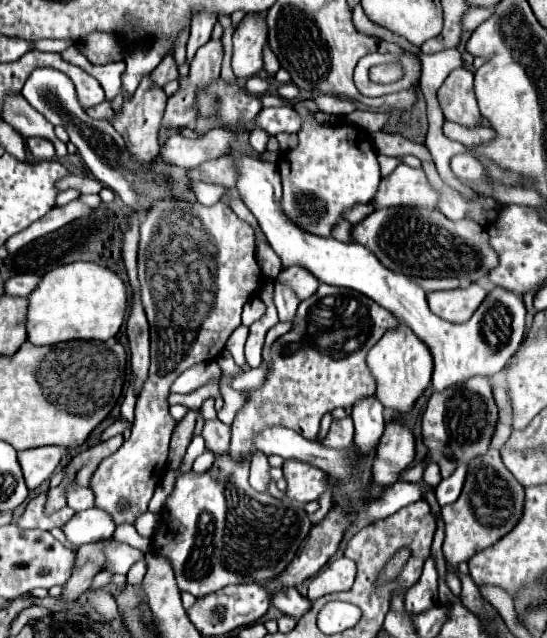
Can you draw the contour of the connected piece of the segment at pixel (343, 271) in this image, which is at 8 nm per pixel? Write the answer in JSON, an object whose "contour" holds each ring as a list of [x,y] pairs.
{"contour":[[[233,149],[229,151],[229,155],[237,159],[237,167],[239,167],[237,189],[243,197],[243,203],[259,221],[273,251],[281,257],[283,269],[297,265],[313,273],[313,277],[317,277],[321,283],[355,289],[371,297],[375,303],[383,305],[385,309],[389,309],[397,319],[405,321],[415,331],[415,335],[421,337],[431,349],[433,363],[435,363],[433,381],[431,381],[433,391],[441,393],[443,389],[463,385],[463,381],[469,381],[471,377],[477,377],[477,375],[493,377],[507,369],[509,359],[519,349],[523,333],[525,333],[527,309],[519,295],[507,289],[495,287],[467,323],[443,325],[443,319],[431,313],[425,291],[417,283],[407,279],[405,275],[393,273],[387,267],[383,267],[377,261],[377,257],[363,245],[359,243],[349,245],[331,237],[329,239],[315,237],[311,233],[301,231],[297,225],[291,225],[291,221],[281,213],[281,205],[279,205],[281,179],[279,179],[279,169],[275,163],[259,161]]]}

